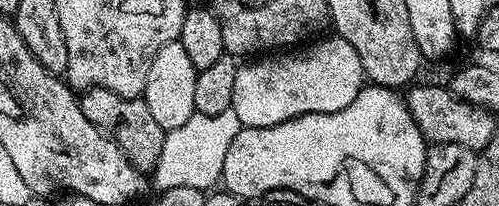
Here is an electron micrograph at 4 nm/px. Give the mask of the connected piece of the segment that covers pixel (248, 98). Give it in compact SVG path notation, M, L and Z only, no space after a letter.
M339 37L331 38L316 41L321 43L313 42L313 47L301 55L276 53L271 57L260 57L255 61L245 62L248 63L245 67L244 64L237 66L231 111L238 117L241 127L269 127L310 113L334 113L338 109L346 109L346 105L350 105L350 101L358 97L360 88L365 86L366 76L362 69L362 61L358 61L358 53L354 53L354 45Z

